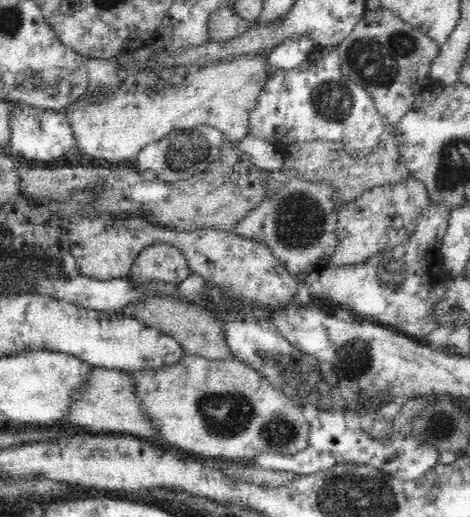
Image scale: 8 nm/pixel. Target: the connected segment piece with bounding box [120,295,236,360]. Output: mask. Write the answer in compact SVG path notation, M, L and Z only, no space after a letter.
M150 296L142 298L134 304L128 304L120 314L134 317L145 325L158 329L162 333L175 338L189 355L198 355L208 360L226 360L236 358L225 341L223 324L212 310L203 305L186 304L173 296Z

